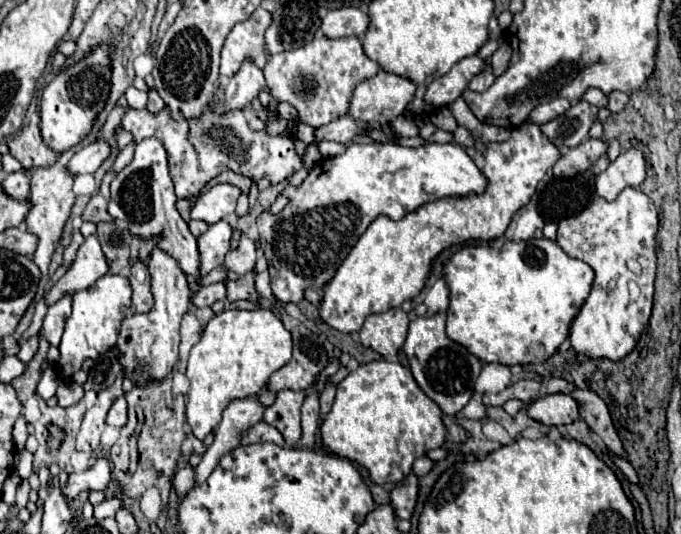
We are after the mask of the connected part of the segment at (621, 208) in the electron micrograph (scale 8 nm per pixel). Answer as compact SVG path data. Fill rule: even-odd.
M625 188L613 202L597 196L581 214L559 222L557 244L565 254L587 262L595 270L591 294L569 332L575 352L589 358L621 360L635 348L653 306L657 226L659 218L651 198L635 188ZM629 262L637 262L639 270L631 270ZM631 280L639 286L637 298L629 294L627 284Z

